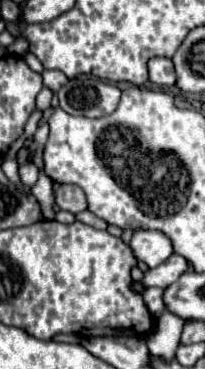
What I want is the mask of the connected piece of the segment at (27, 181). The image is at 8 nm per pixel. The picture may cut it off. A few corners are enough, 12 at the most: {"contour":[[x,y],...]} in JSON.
{"contour":[[19,150],[19,176],[25,186],[37,182],[39,170],[35,164],[25,164],[27,150]]}

